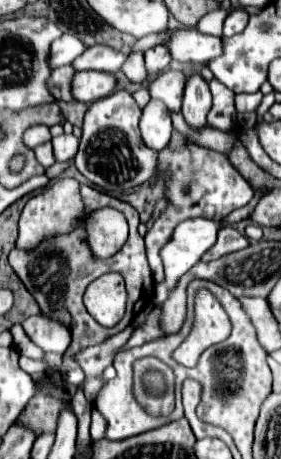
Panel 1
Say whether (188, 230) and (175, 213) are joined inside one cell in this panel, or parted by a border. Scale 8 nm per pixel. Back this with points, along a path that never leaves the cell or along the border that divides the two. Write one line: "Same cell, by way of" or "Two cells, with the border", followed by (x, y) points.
Two cells, with the border (154, 284), (162, 283), (165, 280), (164, 265), (159, 251), (171, 239), (171, 235), (179, 223), (197, 217), (221, 223)

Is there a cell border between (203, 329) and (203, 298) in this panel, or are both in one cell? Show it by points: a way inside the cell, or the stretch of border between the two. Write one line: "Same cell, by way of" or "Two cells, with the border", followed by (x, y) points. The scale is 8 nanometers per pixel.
Same cell, by way of (205, 314)

